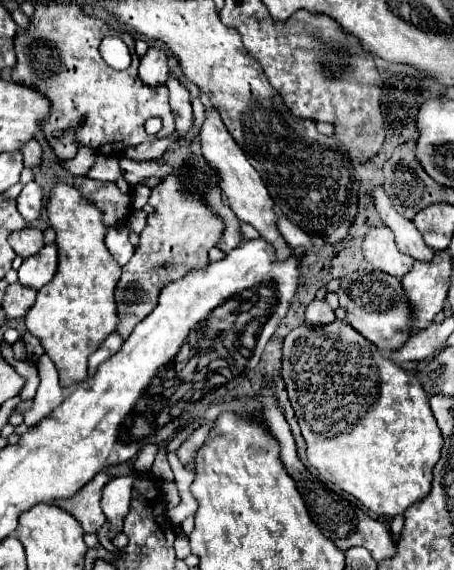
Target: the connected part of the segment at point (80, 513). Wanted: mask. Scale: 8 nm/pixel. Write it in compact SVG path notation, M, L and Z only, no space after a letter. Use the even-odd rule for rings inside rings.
M99 472L87 486L83 486L73 498L57 500L55 504L75 516L85 532L99 532L105 524L105 514L101 510L101 490L109 482L107 472Z

